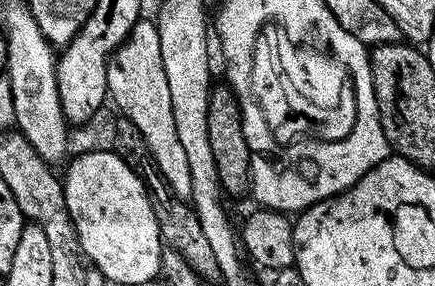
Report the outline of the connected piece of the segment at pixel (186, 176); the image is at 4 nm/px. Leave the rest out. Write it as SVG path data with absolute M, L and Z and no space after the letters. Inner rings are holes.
M139 19L132 27L126 41L114 50L112 64L106 68L106 87L111 102L118 104L118 113L134 124L144 139L154 160L154 168L166 180L171 194L183 199L192 191L192 175L188 171L188 158L180 139L176 139L176 119L172 119L172 94L168 91L168 75L164 75L164 59L160 59L160 31L153 20Z

